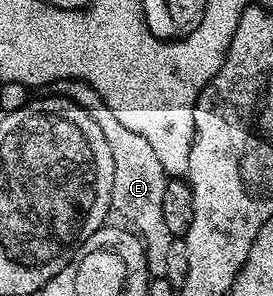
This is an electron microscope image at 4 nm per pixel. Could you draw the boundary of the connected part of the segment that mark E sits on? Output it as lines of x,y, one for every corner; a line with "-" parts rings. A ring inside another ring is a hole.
53,81
41,86
40,93
43,97
67,97
72,103
84,107
84,111
88,111
88,115
92,115
93,121
100,126
100,131
104,131
104,139
108,139
108,148
112,151
114,168
110,208
128,221
127,226
140,238
145,251
147,276
152,279
165,278
169,244
175,239
165,226
163,214
164,187
168,175
164,167
160,167
160,158
156,156
156,151
152,151
148,139
144,139
144,135
136,135
136,131
128,131
128,127
124,127
124,123
120,123
120,119
112,115
108,103
104,103
102,96
97,91
92,91
88,83

